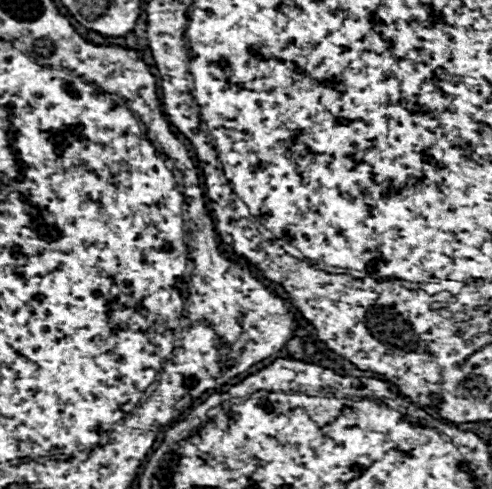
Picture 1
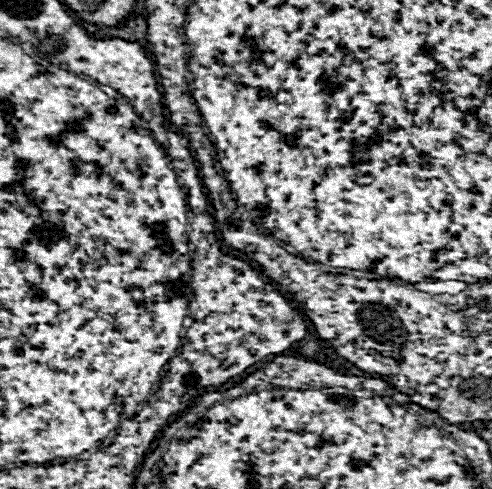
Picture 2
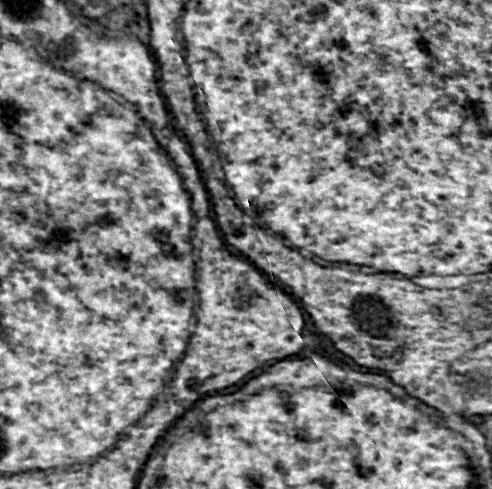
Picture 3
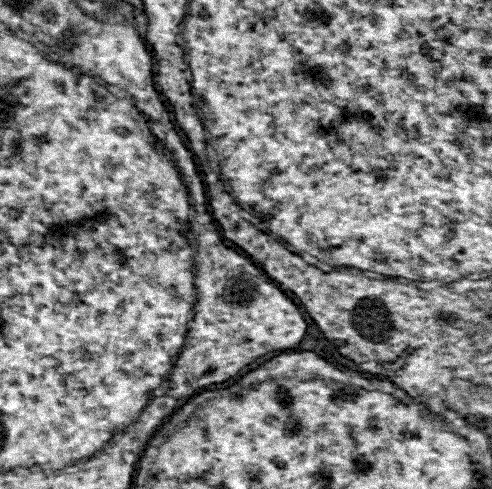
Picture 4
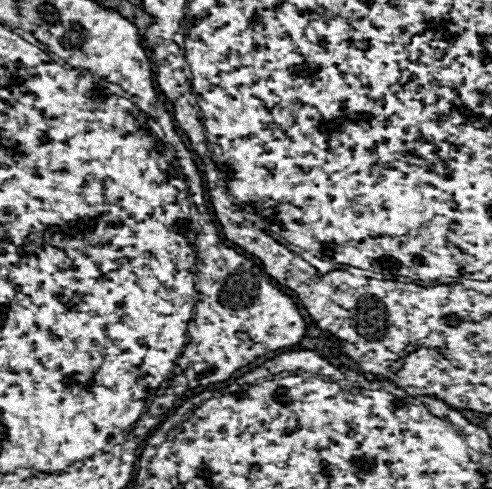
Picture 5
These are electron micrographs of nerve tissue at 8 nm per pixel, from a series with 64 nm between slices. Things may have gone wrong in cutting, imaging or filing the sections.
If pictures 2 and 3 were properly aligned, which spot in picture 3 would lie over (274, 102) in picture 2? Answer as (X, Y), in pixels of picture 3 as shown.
(271, 97)

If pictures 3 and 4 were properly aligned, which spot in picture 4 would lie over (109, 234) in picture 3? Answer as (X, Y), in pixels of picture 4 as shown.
(106, 229)

